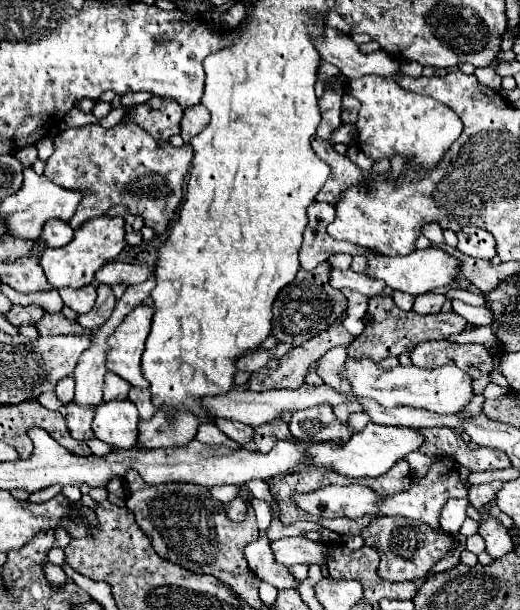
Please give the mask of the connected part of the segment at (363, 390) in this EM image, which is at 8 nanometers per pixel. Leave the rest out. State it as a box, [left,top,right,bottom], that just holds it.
[341,358,473,414]

